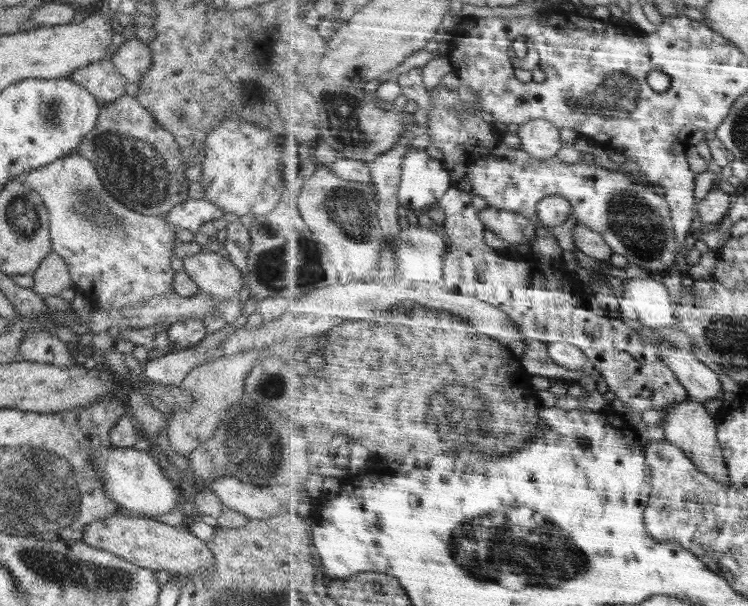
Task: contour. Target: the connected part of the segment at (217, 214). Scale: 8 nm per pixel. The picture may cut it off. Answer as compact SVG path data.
M186 199L181 204L176 204L170 212L162 215L168 219L168 223L172 223L174 227L187 228L193 234L199 232L200 226L210 220L222 218L224 209L220 209L214 202L208 199Z

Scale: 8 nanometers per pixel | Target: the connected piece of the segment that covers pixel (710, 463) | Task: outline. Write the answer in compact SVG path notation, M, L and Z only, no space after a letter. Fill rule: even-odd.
M690 398L687 402L674 406L666 413L662 426L670 442L676 443L680 448L695 460L696 464L724 486L732 485L731 470L728 468L727 458L724 457L724 447L719 439L720 418L710 414L703 403Z

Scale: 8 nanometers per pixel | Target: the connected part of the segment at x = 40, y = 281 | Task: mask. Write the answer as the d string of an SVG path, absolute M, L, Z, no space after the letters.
M54 251L42 260L34 273L34 287L31 289L43 300L46 296L60 297L65 289L72 288L67 265Z

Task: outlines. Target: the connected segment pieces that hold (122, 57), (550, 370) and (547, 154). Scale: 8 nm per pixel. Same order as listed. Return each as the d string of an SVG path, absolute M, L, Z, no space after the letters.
M135 36L118 48L113 54L111 62L130 83L138 83L140 78L152 67L153 54L148 49L148 43Z
M527 336L528 350L523 358L523 363L527 371L535 377L545 376L550 378L563 378L573 380L578 383L586 376L592 376L594 380L602 380L602 371L594 367L587 367L582 370L572 370L563 367L556 362L549 354L549 344Z
M536 119L520 126L521 146L528 154L539 159L550 159L558 156L565 147L562 142L560 127L546 119Z

